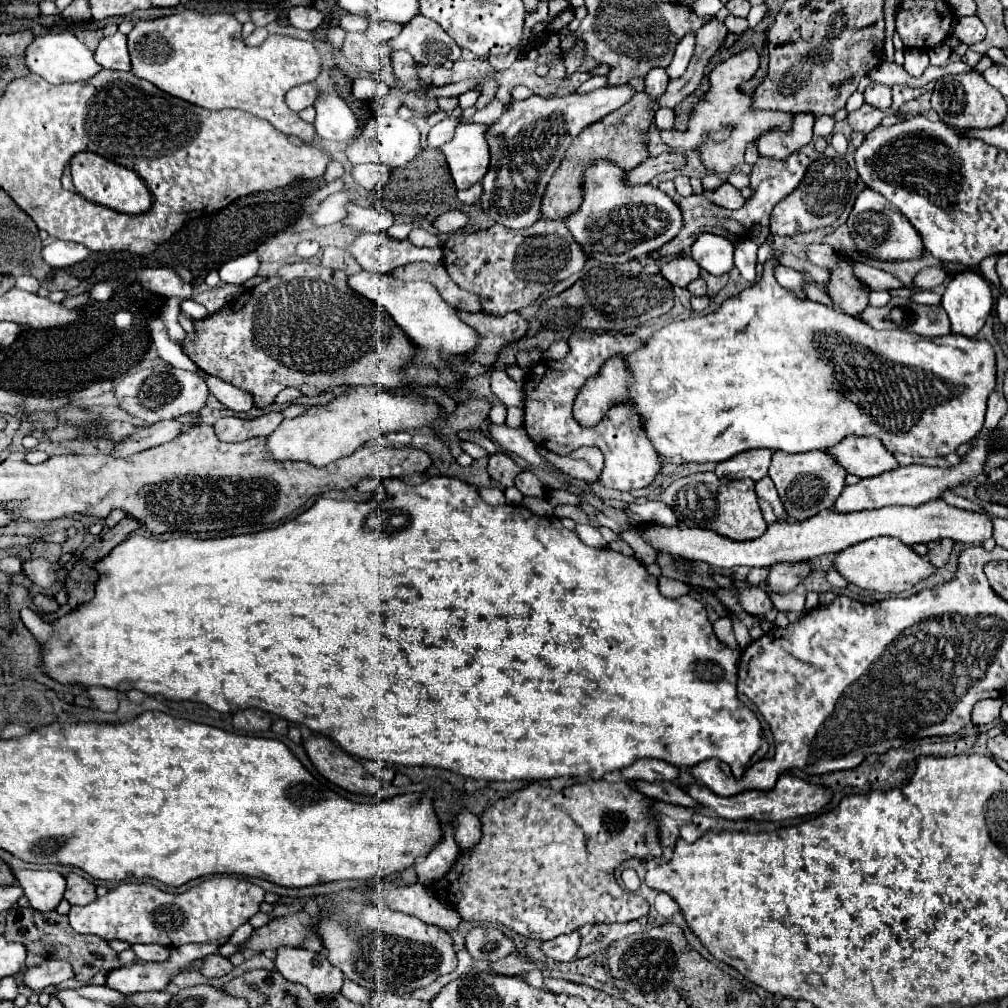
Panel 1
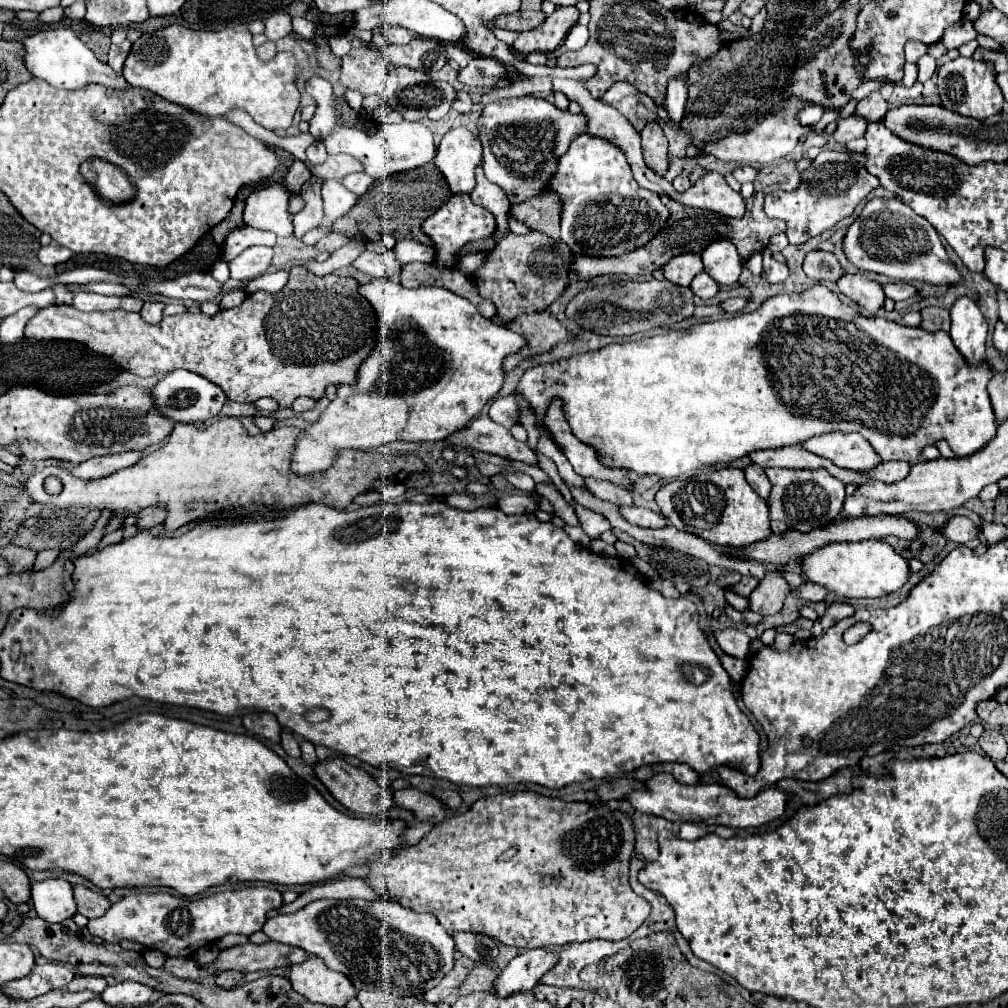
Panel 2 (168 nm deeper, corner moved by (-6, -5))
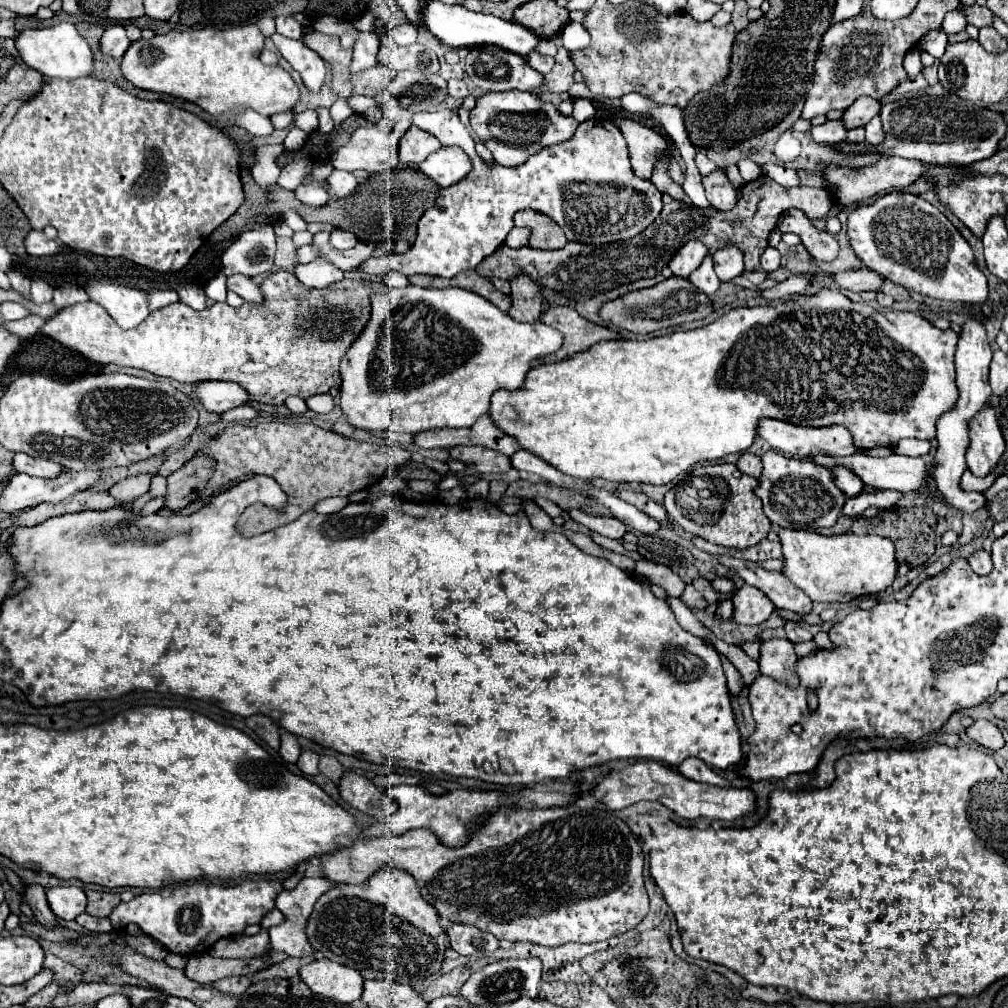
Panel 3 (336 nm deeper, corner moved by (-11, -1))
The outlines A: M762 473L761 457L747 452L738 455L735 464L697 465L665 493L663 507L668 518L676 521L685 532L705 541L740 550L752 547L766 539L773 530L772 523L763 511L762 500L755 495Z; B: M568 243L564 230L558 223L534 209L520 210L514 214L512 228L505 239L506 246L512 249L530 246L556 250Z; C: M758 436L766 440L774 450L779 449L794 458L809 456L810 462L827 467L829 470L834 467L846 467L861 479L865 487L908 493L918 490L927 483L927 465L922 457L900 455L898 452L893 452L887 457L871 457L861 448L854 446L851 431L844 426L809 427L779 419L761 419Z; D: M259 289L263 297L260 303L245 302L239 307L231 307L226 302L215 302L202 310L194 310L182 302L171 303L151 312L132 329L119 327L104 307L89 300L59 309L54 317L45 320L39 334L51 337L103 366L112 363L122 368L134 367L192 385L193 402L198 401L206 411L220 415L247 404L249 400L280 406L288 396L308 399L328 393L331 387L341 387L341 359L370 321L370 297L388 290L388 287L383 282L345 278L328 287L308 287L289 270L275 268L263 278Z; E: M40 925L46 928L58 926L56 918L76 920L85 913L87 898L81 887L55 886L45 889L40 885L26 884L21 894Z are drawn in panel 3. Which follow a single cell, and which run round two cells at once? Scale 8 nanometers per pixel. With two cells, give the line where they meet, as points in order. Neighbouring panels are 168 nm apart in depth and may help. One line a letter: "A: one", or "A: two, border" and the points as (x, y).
A: two, border (735, 463), (742, 472), (758, 479)
B: two, border (512, 226), (524, 226), (530, 232), (526, 242), (527, 245)
C: two, border (861, 451), (846, 457), (834, 457), (821, 453), (809, 456)
D: two, border (191, 384), (209, 379), (235, 381), (247, 392), (249, 399)
E: two, border (45, 889), (44, 893), (47, 904), (56, 917)

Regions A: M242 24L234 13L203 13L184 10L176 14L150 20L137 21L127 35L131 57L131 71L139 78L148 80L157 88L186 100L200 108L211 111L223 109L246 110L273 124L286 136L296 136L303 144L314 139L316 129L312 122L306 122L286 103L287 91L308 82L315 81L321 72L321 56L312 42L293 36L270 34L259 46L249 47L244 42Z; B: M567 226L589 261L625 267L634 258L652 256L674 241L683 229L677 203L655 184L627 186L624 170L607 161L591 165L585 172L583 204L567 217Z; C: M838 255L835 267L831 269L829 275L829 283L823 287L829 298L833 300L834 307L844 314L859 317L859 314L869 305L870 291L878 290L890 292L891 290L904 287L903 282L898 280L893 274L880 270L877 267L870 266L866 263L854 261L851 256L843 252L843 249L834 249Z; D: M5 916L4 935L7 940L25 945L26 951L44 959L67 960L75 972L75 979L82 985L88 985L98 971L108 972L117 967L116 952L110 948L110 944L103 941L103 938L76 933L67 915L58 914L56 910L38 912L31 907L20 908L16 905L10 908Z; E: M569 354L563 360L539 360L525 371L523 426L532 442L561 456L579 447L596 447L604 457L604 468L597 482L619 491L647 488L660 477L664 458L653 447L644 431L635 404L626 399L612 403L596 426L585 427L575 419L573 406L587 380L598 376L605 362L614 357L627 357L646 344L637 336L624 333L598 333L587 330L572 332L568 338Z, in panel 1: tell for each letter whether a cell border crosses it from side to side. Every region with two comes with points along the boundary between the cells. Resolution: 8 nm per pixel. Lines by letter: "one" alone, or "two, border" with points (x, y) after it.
A: one
B: one
C: two, border (854, 261), (851, 264), (854, 273), (870, 290)
D: one
E: one

